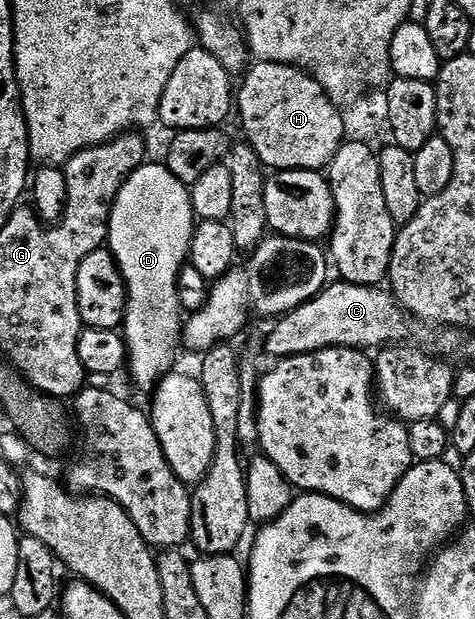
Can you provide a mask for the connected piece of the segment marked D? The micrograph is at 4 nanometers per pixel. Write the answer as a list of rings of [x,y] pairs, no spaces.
[[[145,164],[137,168],[127,180],[122,184],[122,188],[116,194],[116,200],[112,203],[112,215],[108,218],[108,241],[107,249],[112,251],[116,257],[116,266],[120,269],[120,275],[124,278],[124,289],[128,292],[128,302],[124,305],[124,320],[122,323],[122,337],[126,347],[126,366],[132,369],[132,378],[142,389],[151,391],[156,383],[173,369],[176,362],[176,349],[182,346],[182,307],[178,296],[178,280],[180,279],[180,269],[188,262],[188,249],[192,243],[192,231],[194,229],[194,215],[192,212],[192,195],[189,187],[179,182],[170,171],[167,165],[151,166]]]

